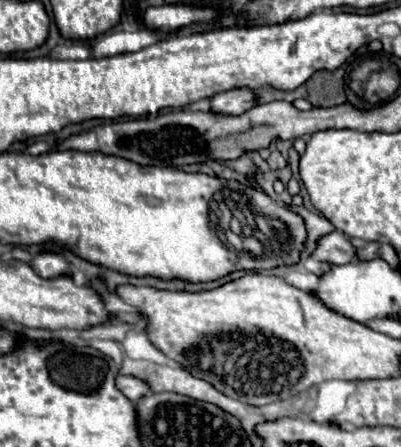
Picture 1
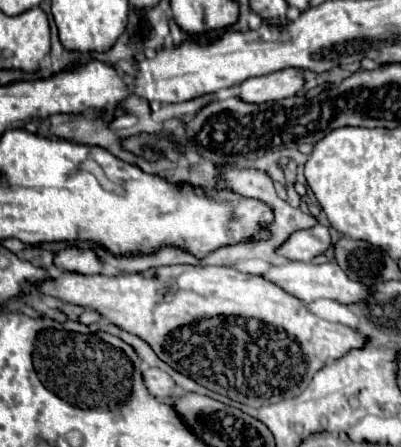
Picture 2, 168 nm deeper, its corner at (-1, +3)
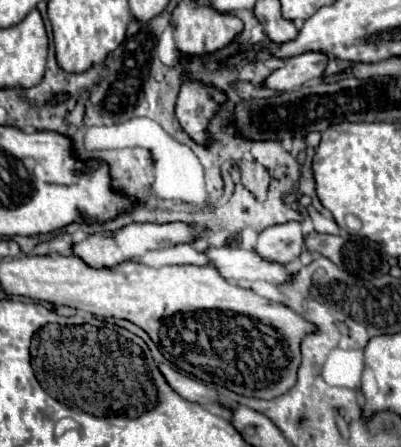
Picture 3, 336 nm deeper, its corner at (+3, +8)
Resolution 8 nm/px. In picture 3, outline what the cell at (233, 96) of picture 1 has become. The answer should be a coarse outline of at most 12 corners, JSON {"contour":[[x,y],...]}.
{"contour":[[320,52],[292,56],[264,88],[284,92],[324,74]]}

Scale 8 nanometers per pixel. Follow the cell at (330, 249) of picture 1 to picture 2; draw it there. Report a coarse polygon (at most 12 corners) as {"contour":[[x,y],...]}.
{"contour":[[324,225],[300,229],[284,241],[278,255],[312,261],[330,249]]}

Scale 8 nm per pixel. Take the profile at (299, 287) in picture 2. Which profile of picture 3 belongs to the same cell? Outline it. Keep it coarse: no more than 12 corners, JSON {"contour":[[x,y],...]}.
{"contour":[[210,248],[228,282],[282,286],[294,280],[284,264],[254,250]]}

